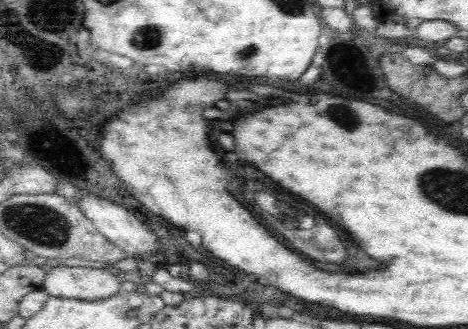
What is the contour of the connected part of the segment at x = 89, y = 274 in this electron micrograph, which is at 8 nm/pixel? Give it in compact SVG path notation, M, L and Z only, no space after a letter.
M58 267L47 273L44 290L49 297L99 302L117 296L122 282L102 269Z

